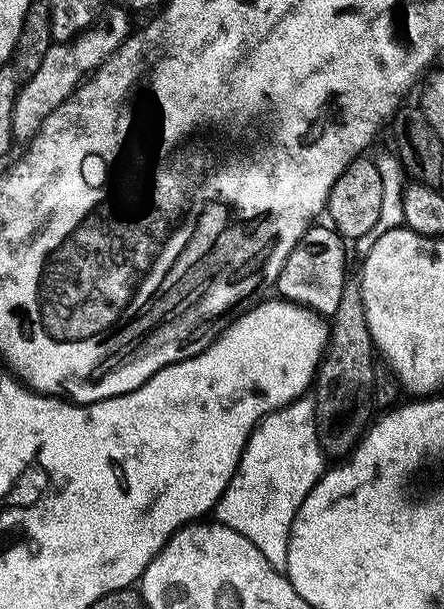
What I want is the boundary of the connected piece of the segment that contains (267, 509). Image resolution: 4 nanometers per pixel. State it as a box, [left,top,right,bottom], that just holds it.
[215,397,327,572]

